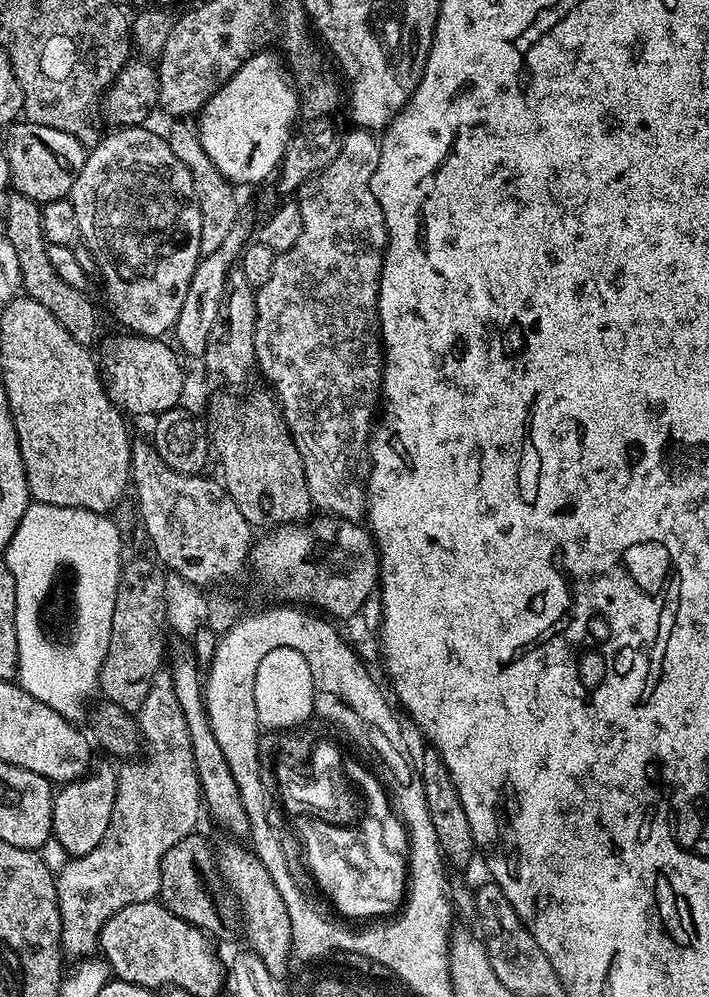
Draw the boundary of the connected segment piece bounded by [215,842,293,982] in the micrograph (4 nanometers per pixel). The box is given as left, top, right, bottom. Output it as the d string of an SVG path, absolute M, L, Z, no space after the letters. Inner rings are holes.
M228 842L232 844L224 844L215 853L216 863L219 867L221 876L224 877L229 889L234 893L238 901L238 912L242 917L242 936L248 939L247 947L256 952L262 962L266 964L266 969L277 981L283 981L283 976L288 972L288 956L293 955L291 940L291 922L290 915L287 914L286 903L282 900L281 894L278 894L278 886L274 886L274 882L270 878L270 874L266 874L266 866L262 866L262 862L257 858L251 847L242 845L240 842Z

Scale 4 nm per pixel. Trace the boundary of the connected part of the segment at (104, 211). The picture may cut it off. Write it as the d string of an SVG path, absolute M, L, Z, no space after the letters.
M120 126L107 136L108 133L91 145L70 193L74 214L78 214L80 240L118 275L141 276L148 272L152 276L152 304L148 304L148 312L128 312L119 323L125 329L138 330L141 336L160 338L165 335L163 332L171 333L175 329L182 302L186 302L186 290L190 290L194 270L202 259L202 210L198 206L194 178L174 158L167 139L161 133L159 136L151 132L148 126Z

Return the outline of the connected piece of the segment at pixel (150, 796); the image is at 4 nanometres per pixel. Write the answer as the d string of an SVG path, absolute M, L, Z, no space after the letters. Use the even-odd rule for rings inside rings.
M161 670L154 674L150 694L146 694L146 702L142 702L138 713L138 723L144 760L136 758L119 765L114 814L110 814L110 826L102 842L98 842L90 854L69 859L56 876L56 901L62 926L60 947L75 958L88 958L97 951L102 926L106 926L108 919L118 914L118 910L134 902L146 902L159 897L160 867L166 850L170 850L174 842L193 835L197 831L200 812L202 816L202 797L194 766L194 750L190 746L190 730L186 730L186 714L182 714L182 706L178 706L178 698L174 694L171 671Z

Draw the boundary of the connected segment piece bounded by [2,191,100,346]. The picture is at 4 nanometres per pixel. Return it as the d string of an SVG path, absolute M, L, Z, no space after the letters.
M13 191L8 197L8 212L2 218L4 224L3 235L14 246L14 254L18 254L18 266L22 266L23 291L34 302L42 302L58 322L62 322L62 330L74 338L74 342L85 346L92 346L96 340L96 327L100 320L96 317L96 308L87 296L84 288L70 286L70 282L62 282L58 278L58 270L50 266L48 243L42 234L41 205L35 200L26 198L18 191Z

